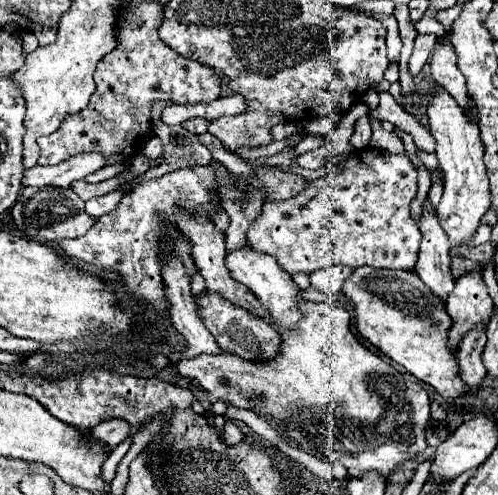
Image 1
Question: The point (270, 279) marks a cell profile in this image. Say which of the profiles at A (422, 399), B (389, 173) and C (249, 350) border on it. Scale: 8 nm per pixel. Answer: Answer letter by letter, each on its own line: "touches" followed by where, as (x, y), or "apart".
A: touches (298, 322)
B: touches (273, 258)
C: touches (272, 324)

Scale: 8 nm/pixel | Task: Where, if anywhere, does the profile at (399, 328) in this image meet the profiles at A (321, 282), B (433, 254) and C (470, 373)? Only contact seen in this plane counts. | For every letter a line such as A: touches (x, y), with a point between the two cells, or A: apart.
A: touches (343, 283)
B: touches (428, 288)
C: touches (459, 372)

